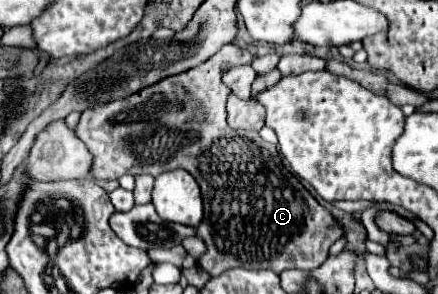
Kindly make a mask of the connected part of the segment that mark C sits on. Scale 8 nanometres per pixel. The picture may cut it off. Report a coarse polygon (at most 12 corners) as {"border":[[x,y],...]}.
{"border":[[225,45],[95,109],[93,179],[189,171],[199,265],[317,269],[341,223],[231,129]]}

